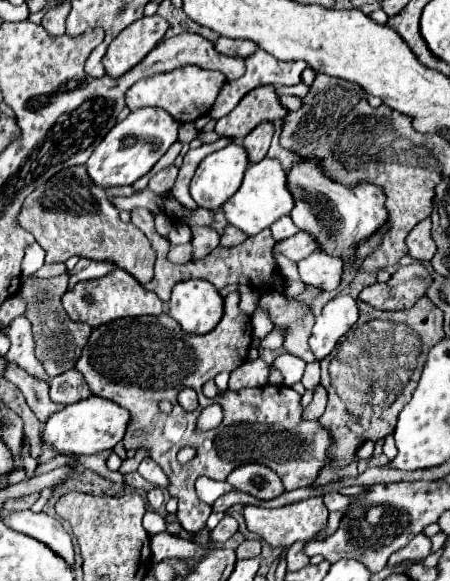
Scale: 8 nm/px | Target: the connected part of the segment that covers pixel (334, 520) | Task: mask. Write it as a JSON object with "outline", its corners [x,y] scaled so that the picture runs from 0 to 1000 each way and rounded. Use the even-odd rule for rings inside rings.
{"outline":[[[760,880],[736,881],[731,885],[731,900],[727,900],[724,909],[716,912],[702,926],[722,928],[731,921],[740,919],[751,910],[760,892]]]}

